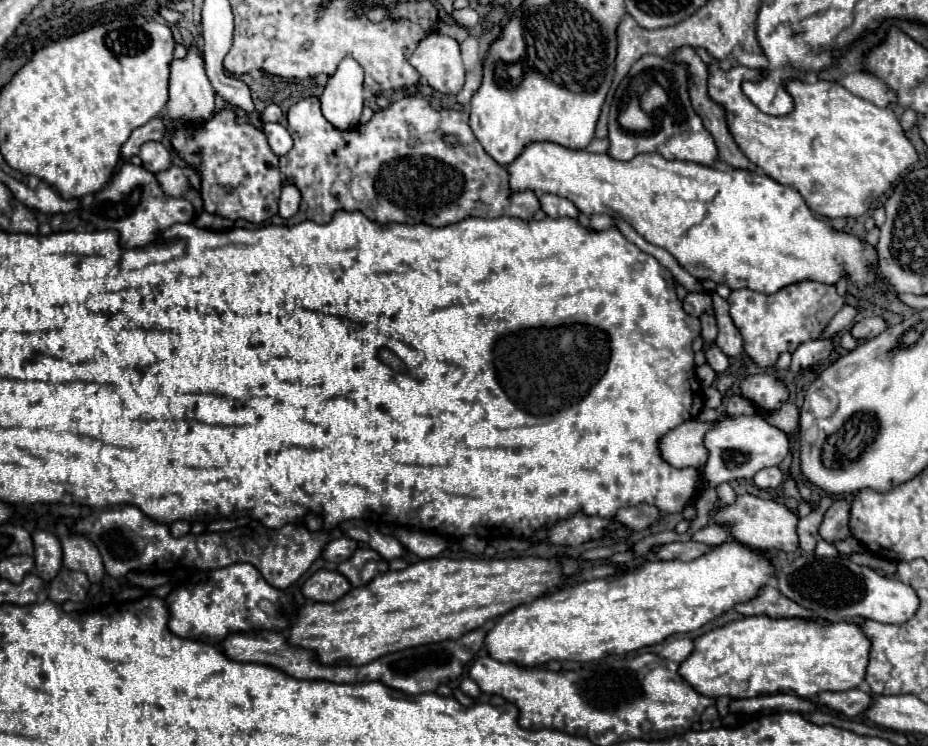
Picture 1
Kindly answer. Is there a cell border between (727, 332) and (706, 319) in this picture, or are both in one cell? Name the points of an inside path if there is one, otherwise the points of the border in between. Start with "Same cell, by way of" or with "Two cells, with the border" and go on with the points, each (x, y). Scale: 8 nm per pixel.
Two cells, with the border (713, 314), (716, 317), (718, 327), (718, 335), (716, 336), (716, 340), (714, 340), (715, 344)

